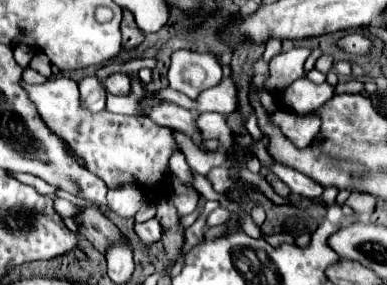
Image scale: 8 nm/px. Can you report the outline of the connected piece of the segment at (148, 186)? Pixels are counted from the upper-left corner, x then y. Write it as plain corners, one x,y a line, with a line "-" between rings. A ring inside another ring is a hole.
67,77
47,79
43,85
27,85
29,99
37,103
41,117
65,137
73,153
83,161
83,165
101,177
109,189
119,189
123,185
133,185
145,191
147,201
157,203
161,197
169,195
167,177
169,177
169,159
175,151
181,151
179,143
173,137
173,129
157,125
147,115
119,115
107,109
91,113
81,105
81,95
77,83

